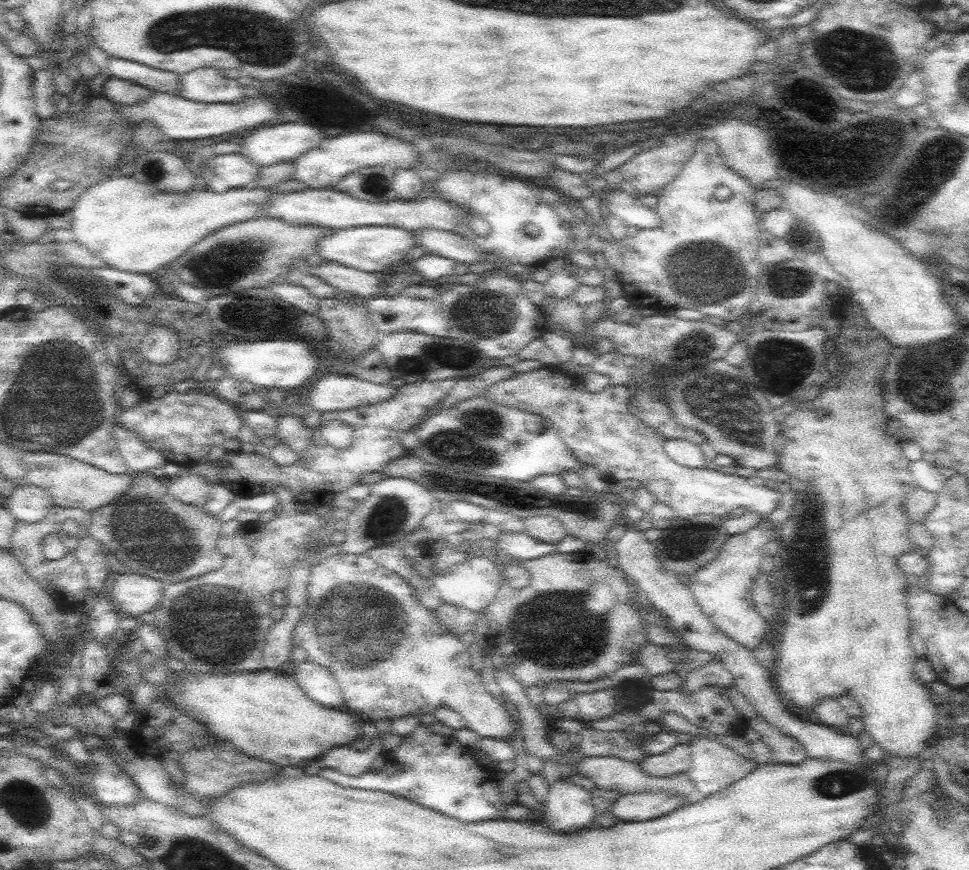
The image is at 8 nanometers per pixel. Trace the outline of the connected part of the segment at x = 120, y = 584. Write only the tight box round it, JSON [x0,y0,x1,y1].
[110,574,164,617]

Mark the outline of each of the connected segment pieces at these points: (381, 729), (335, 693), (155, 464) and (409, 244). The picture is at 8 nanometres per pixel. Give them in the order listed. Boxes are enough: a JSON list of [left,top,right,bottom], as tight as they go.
[[323,720,392,776],[296,660,344,708],[114,422,168,474],[316,226,416,272]]

